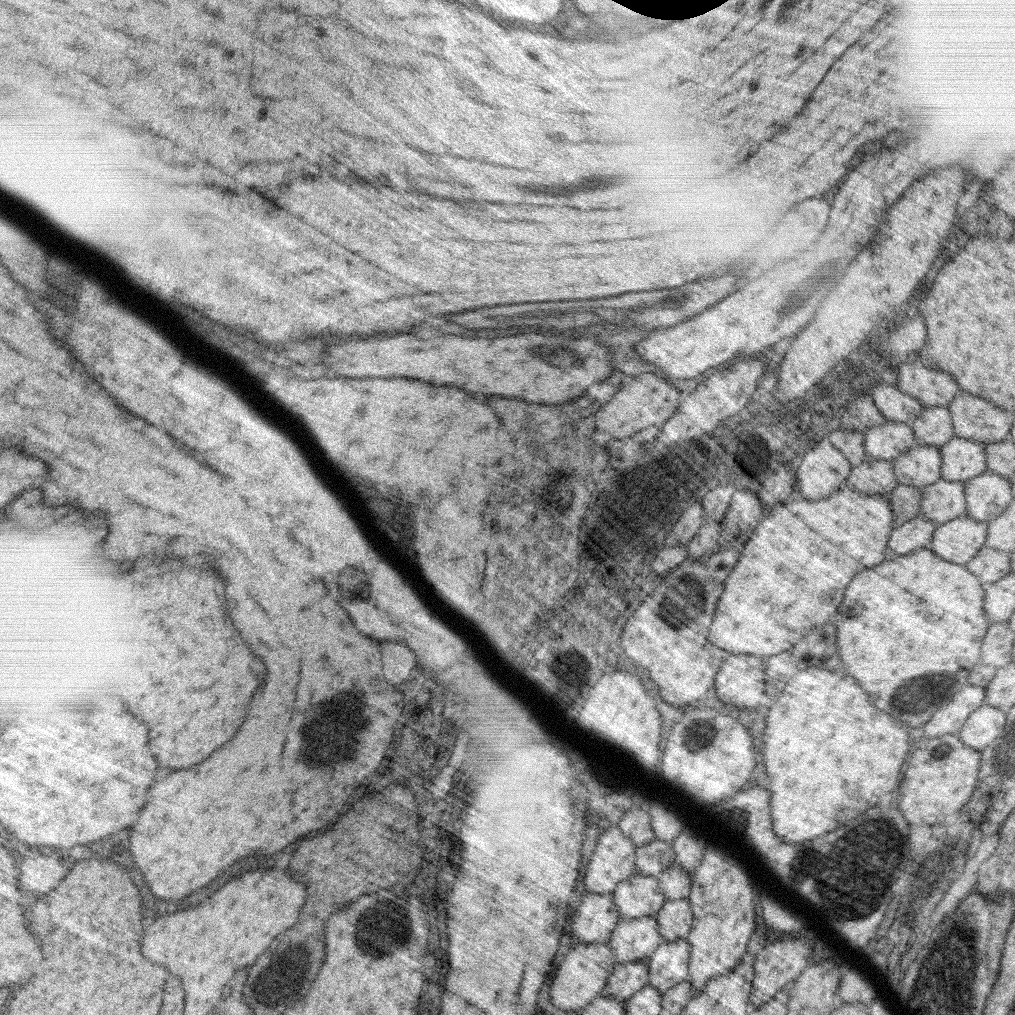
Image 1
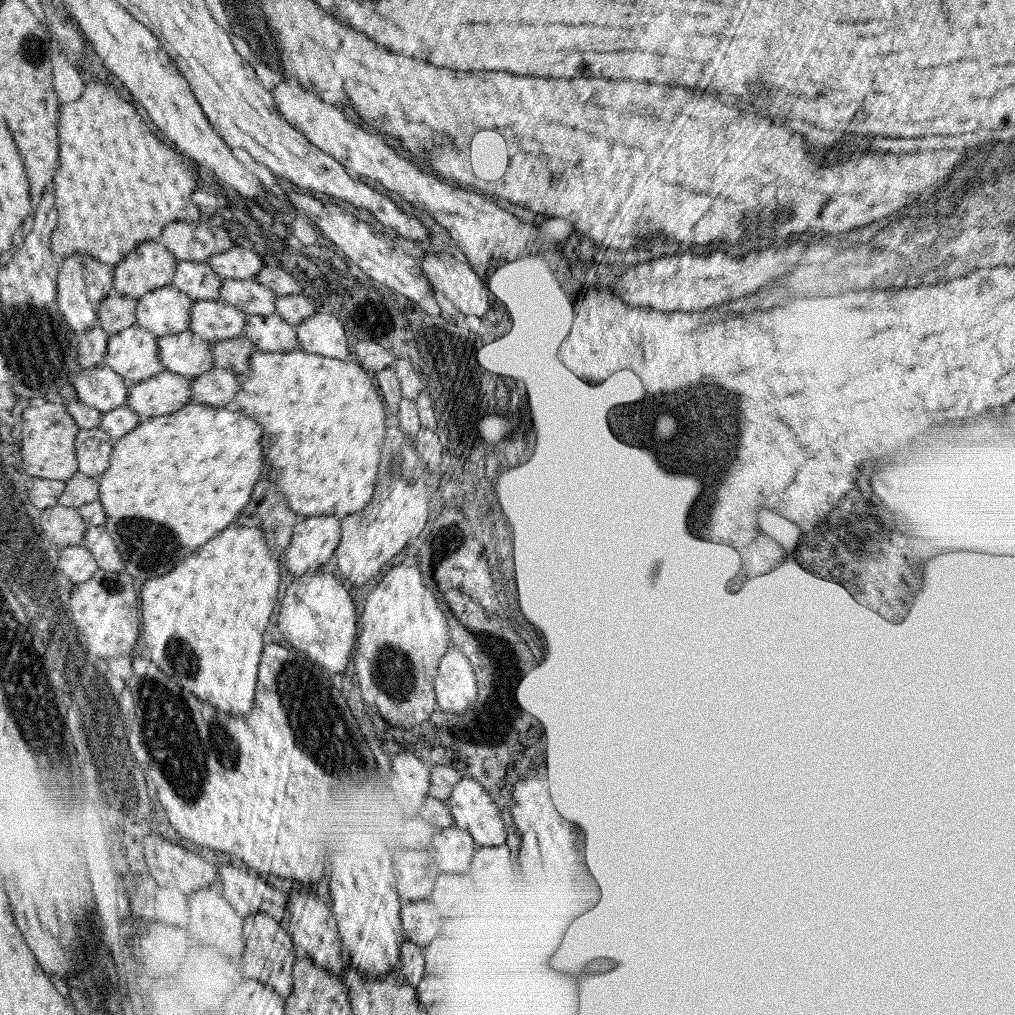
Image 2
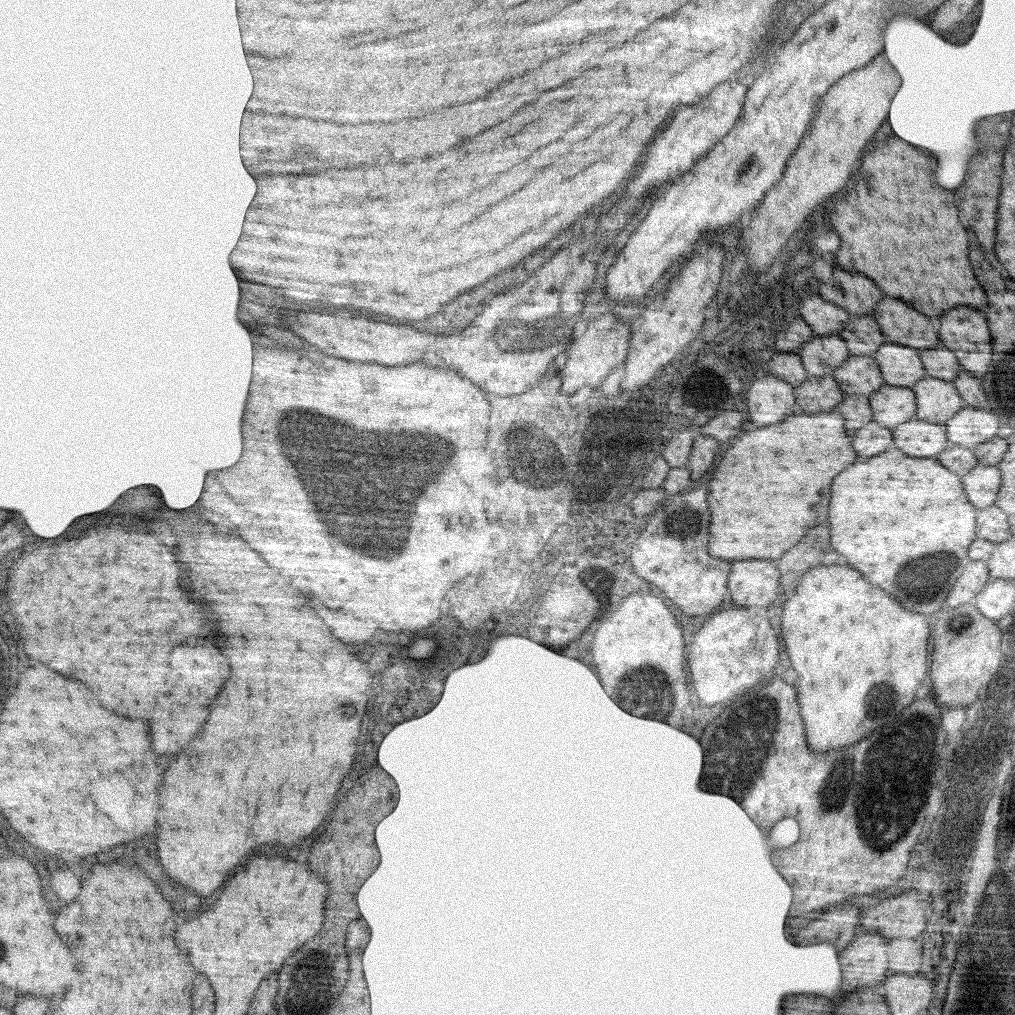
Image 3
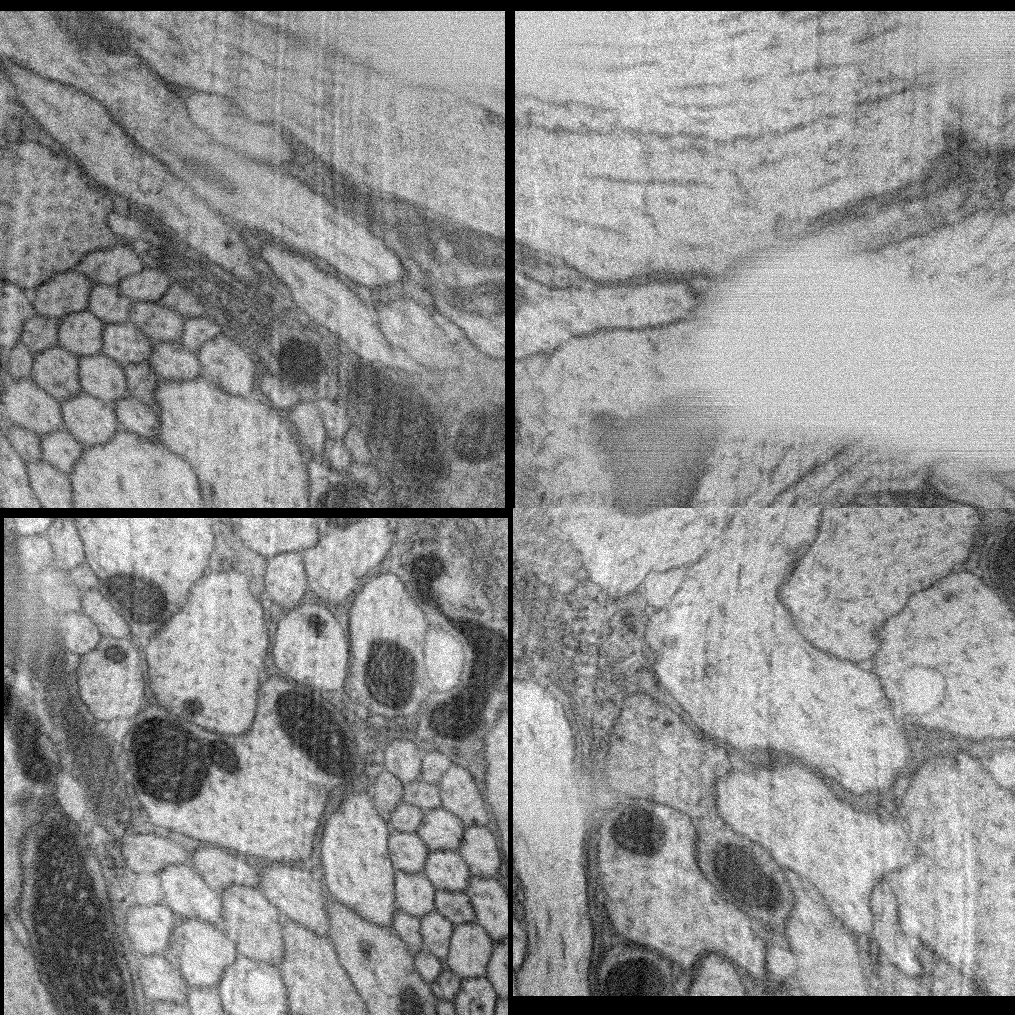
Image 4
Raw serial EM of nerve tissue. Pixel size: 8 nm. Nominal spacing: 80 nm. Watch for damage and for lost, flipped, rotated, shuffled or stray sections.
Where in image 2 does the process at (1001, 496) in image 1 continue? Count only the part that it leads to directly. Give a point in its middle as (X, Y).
(131, 351)

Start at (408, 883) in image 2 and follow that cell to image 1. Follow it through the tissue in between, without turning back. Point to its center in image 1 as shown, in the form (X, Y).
(674, 921)

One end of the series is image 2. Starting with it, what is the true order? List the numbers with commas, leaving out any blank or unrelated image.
2, 3, 4, 1

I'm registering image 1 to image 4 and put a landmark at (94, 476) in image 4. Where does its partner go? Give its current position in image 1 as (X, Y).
(953, 591)

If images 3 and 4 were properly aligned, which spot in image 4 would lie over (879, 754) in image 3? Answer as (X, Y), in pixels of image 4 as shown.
(188, 748)

